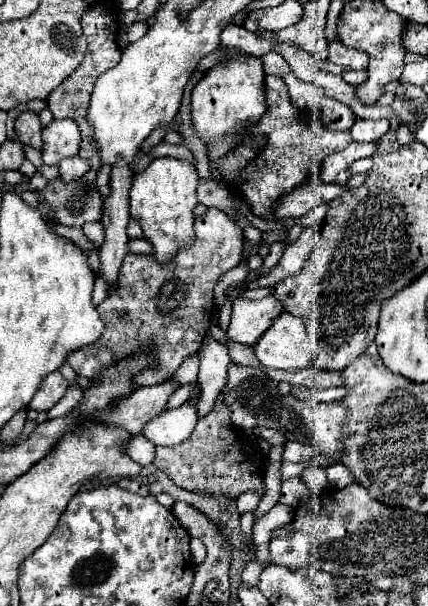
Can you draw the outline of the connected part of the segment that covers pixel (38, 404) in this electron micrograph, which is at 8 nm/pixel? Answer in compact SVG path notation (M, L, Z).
M60 371L50 373L50 375L40 383L36 395L32 397L30 409L36 409L36 411L48 411L48 409L52 409L52 407L62 399L62 395L66 393L66 389L68 389L68 383L66 383L66 379L60 375Z

